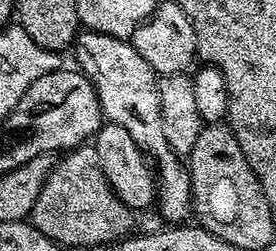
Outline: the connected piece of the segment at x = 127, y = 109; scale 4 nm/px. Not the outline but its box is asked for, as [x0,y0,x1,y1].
[73,30,192,222]

